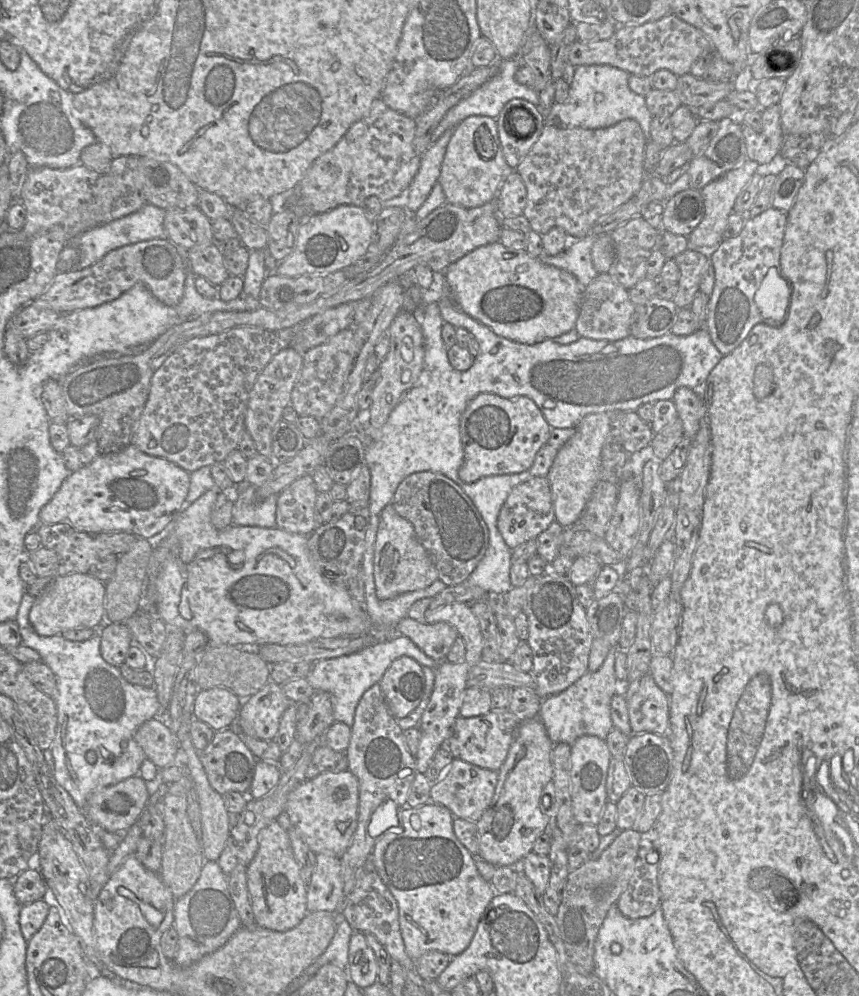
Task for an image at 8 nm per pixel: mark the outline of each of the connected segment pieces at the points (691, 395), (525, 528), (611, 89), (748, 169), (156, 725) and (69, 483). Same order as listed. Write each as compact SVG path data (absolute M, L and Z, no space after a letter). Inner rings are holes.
M681 387L676 390L673 401L678 417L683 422L684 437L693 439L697 434L706 410L700 390Z
M533 477L513 488L504 502L497 520L497 527L506 543L514 550L524 542L538 538L555 521L552 491L546 477Z
M611 65L574 67L567 101L555 103L550 109L544 110L547 124L558 128L599 129L613 126L622 120L633 119L640 124L647 144L652 141L650 124L653 116L646 106L645 96L636 94L629 88L630 73Z
M747 159L739 166L728 171L718 179L708 183L700 191L704 201L704 216L697 227L688 236L691 244L691 250L700 251L705 255L712 255L719 244L723 241L723 232L728 223L728 217L733 212L735 201L748 184L759 164L753 160Z
M159 717L140 725L134 738L147 758L159 769L174 764L179 751L179 739Z
M130 444L124 449L98 456L93 462L70 473L53 498L41 509L41 524L62 523L87 534L128 532L149 539L160 533L186 505L190 473L161 457L150 456Z

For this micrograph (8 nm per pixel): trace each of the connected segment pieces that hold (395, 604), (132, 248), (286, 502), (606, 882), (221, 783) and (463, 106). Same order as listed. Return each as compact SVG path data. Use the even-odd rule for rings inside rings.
M374 562L371 570L367 571L365 580L365 597L367 613L370 616L375 634L383 634L384 631L392 631L395 625L405 617L408 617L410 607L416 601L423 598L432 598L446 587L437 579L425 589L415 590L400 594L394 598L381 600L377 597L374 580Z
M169 239L140 241L114 249L86 268L58 272L48 289L30 303L66 314L113 301L135 285L142 284L160 302L175 307L184 295L187 270L189 261L184 247Z
M311 475L300 477L283 489L277 499L277 527L290 533L309 536L319 526L317 494Z
M624 830L598 859L589 859L567 876L561 903L554 917L567 954L576 966L586 972L593 972L594 945L599 929L609 909L617 905L633 876L640 840L640 832Z
M232 728L216 731L212 742L199 752L199 757L211 786L217 792L222 795L249 792L259 760Z
M519 57L498 58L493 62L495 66L495 75L487 82L474 90L469 96L462 99L454 108L452 108L432 132L432 142L441 136L446 130L454 129L461 121L469 116L488 116L496 119L507 102L514 98L527 100L534 105L540 106L540 99L531 86L518 83L514 76L518 67L522 64Z

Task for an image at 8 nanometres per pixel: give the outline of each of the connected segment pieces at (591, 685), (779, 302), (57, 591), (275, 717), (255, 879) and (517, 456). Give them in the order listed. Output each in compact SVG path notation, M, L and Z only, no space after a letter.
M617 647L611 648L597 671L587 671L564 691L543 698L538 717L554 745L565 742L572 746L576 739L583 735L594 735L606 740L607 735L614 728L611 718L611 699L621 687L615 674L616 654Z
M776 267L767 271L760 288L755 294L755 302L766 319L784 321L790 305L790 286Z
M85 574L59 576L37 597L29 613L29 622L39 636L50 637L70 629L100 628L106 621L104 600L106 584Z
M270 680L258 693L242 699L238 716L240 731L257 739L273 740L291 703L282 685Z
M276 820L258 835L258 851L246 868L247 886L257 926L285 932L307 915L307 887L295 858L288 832Z
M482 393L467 405L460 419L460 436L464 460L460 479L475 482L486 476L517 474L528 470L537 452L548 441L551 426L536 403L525 396L512 399Z

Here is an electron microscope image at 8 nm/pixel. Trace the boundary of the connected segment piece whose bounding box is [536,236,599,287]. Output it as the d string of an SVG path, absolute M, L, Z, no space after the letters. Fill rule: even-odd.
M587 236L572 240L570 247L563 253L556 256L541 254L536 258L545 264L567 270L586 287L599 274L591 257L591 249L596 238L597 236Z

